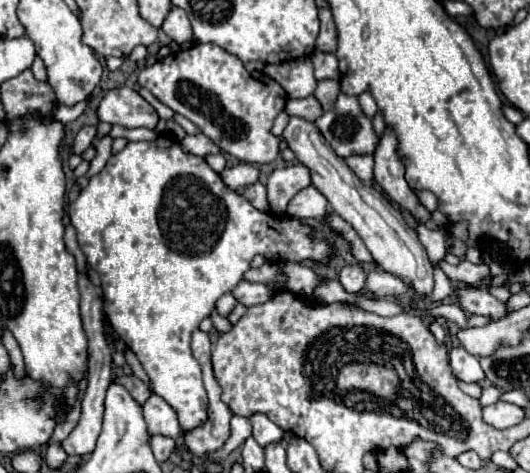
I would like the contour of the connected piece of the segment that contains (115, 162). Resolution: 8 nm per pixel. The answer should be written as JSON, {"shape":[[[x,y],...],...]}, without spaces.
{"shape":[[[158,135],[154,141],[130,141],[120,153],[112,155],[106,163],[106,167],[94,175],[88,185],[80,191],[80,195],[76,197],[74,203],[70,203],[68,207],[68,213],[70,213],[70,221],[78,233],[78,241],[80,241],[80,247],[84,251],[84,255],[88,257],[88,263],[90,267],[100,275],[102,279],[102,291],[104,291],[104,313],[112,325],[112,329],[116,331],[116,335],[126,341],[126,345],[136,353],[138,361],[142,363],[144,371],[148,373],[150,377],[150,383],[152,383],[152,391],[158,393],[162,399],[166,399],[172,409],[178,413],[178,421],[180,421],[180,427],[184,431],[188,429],[194,429],[198,425],[202,425],[206,421],[206,409],[208,409],[208,397],[206,397],[206,389],[202,385],[202,373],[200,373],[200,365],[198,361],[194,359],[192,351],[190,351],[190,337],[192,337],[192,331],[198,329],[200,321],[204,317],[208,317],[216,305],[216,301],[232,291],[240,281],[242,281],[242,275],[250,269],[250,261],[254,259],[254,255],[264,255],[268,261],[276,261],[276,263],[282,263],[282,261],[292,261],[292,263],[306,263],[306,261],[314,261],[314,263],[320,263],[320,265],[328,265],[330,263],[330,255],[334,253],[334,245],[326,239],[318,239],[318,237],[310,237],[312,235],[312,227],[296,217],[288,217],[288,215],[282,215],[280,219],[272,213],[266,213],[266,211],[258,211],[256,207],[252,207],[252,203],[228,189],[220,177],[220,173],[216,173],[206,161],[204,157],[198,157],[198,155],[192,155],[192,153],[186,153],[178,141],[174,141],[172,137],[168,135]]]}

